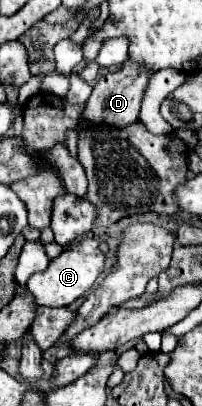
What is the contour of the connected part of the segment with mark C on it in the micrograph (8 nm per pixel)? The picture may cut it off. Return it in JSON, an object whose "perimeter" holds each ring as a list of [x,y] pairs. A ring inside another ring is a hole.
{"perimeter":[[[85,237],[79,243],[71,243],[69,247],[65,247],[59,257],[51,259],[45,271],[35,273],[27,281],[27,289],[31,291],[37,305],[45,305],[45,307],[71,305],[75,299],[83,297],[91,289],[91,285],[103,271],[103,263],[105,263],[105,255],[99,251],[99,243],[91,237]]]}

